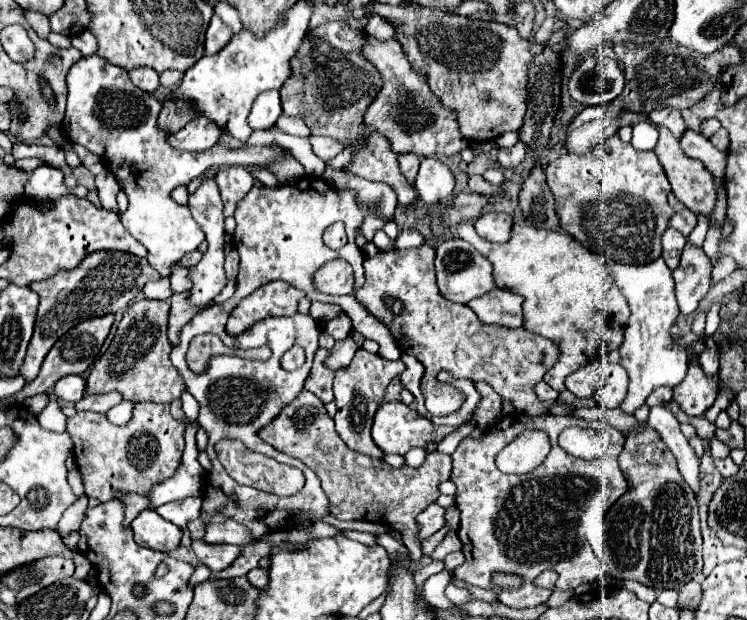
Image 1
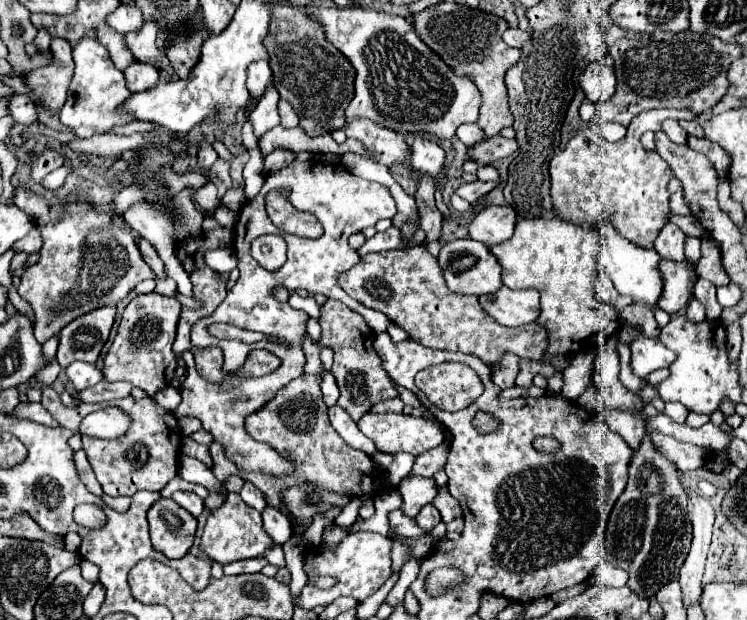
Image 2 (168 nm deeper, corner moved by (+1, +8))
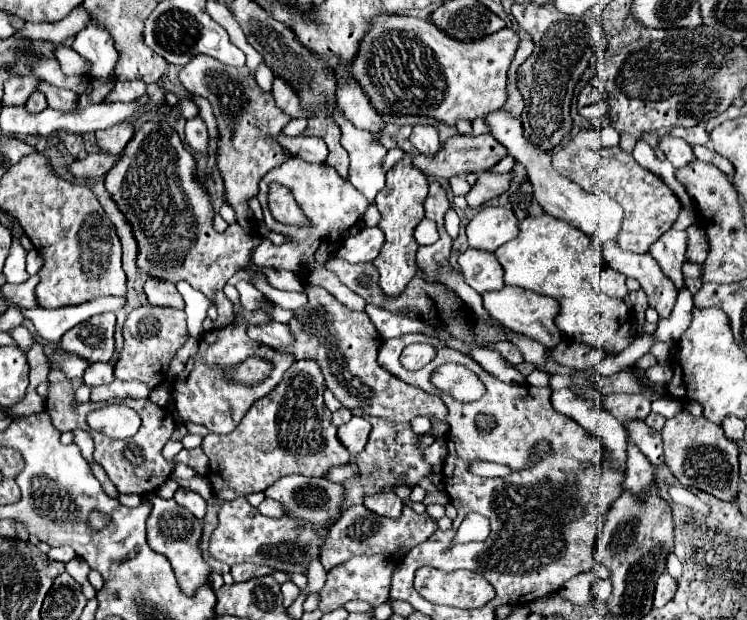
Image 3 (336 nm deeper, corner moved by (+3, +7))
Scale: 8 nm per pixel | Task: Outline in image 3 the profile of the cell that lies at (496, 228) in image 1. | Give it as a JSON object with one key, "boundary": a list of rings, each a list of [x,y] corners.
{"boundary":[[[483,207],[467,225],[469,247],[481,251],[495,251],[517,235],[517,217],[509,207]]]}

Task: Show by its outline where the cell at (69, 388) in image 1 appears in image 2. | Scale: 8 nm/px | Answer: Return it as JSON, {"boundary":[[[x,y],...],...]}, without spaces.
{"boundary":[[[87,362],[69,364],[65,374],[67,374],[67,382],[73,384],[75,390],[85,390],[103,380],[101,370],[97,370],[93,364],[87,364]]]}

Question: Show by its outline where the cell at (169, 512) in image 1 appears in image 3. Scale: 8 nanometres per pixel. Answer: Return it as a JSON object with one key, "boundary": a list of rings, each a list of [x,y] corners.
{"boundary":[[[177,489],[173,499],[175,499],[179,505],[187,507],[197,519],[203,519],[203,517],[205,517],[205,507],[207,507],[207,503],[205,503],[205,499],[203,499],[199,493],[187,491],[187,489]]]}

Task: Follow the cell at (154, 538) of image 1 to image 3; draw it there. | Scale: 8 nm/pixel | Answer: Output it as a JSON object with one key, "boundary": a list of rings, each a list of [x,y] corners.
{"boundary":[[[157,493],[143,495],[143,499],[147,499],[151,503],[151,515],[147,519],[149,547],[155,553],[161,553],[171,561],[171,567],[175,571],[175,577],[177,577],[181,591],[185,595],[193,597],[197,593],[197,589],[207,583],[207,577],[211,573],[211,567],[203,561],[201,549],[199,549],[203,523],[193,513],[189,513],[185,507],[177,505],[173,499],[161,499]]]}

